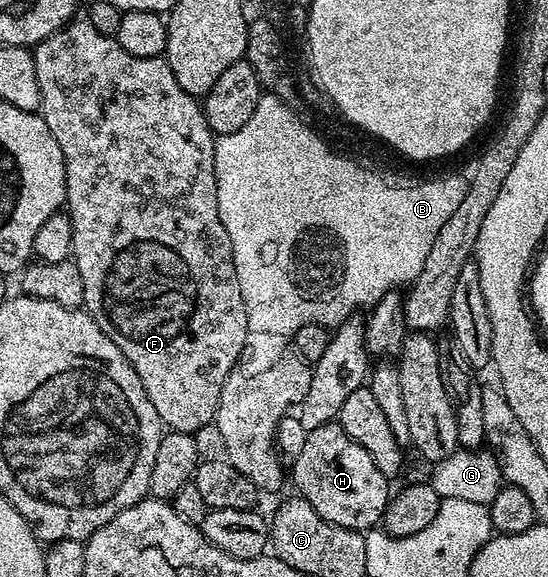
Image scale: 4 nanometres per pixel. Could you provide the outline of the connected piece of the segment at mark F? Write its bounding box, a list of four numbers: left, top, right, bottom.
[31,19,251,434]

